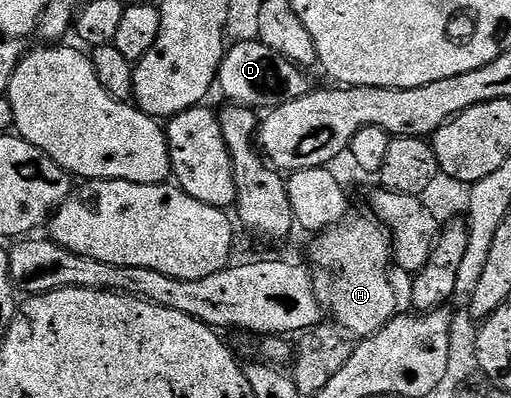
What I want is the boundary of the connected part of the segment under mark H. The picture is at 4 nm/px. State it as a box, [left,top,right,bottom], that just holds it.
[309,214,399,340]

